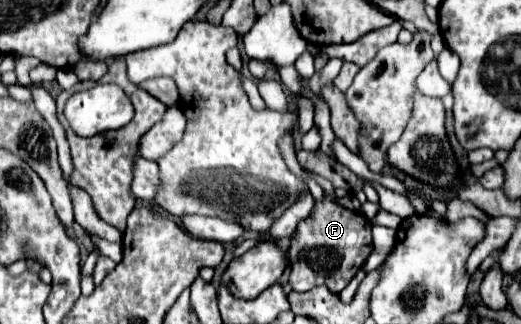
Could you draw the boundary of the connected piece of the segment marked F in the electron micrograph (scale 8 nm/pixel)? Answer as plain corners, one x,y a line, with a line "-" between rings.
324,193
322,201
316,201
314,211
298,221
298,227
290,237
288,263
294,291
310,291
318,285
326,285
330,291
340,293
372,253
370,229
372,223
364,219
362,213
350,213
350,209
344,209
342,205
334,205
334,199

